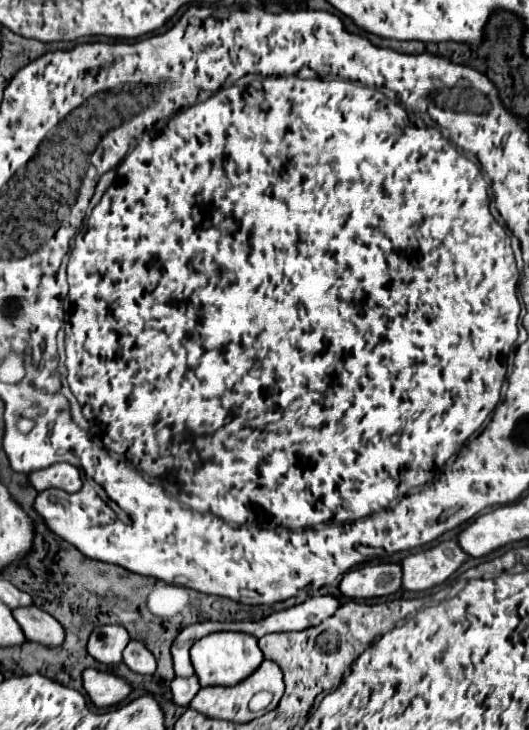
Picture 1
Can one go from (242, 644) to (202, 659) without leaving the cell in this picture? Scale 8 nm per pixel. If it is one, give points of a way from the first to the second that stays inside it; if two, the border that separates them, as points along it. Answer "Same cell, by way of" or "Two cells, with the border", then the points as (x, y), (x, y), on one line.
Same cell, by way of (220, 646)

